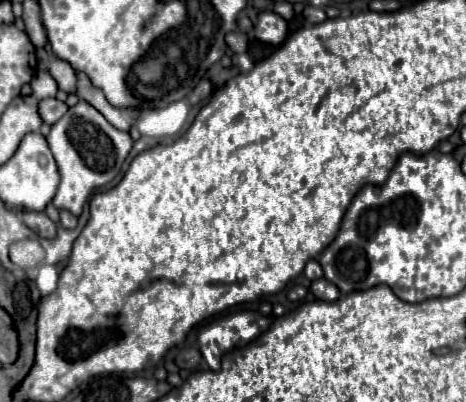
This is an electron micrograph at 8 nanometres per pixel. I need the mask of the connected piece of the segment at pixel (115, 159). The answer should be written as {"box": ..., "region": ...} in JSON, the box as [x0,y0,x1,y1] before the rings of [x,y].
{"box":[46,101,132,215],"region":[[[78,101],[74,107],[70,107],[68,113],[52,125],[46,141],[60,171],[60,187],[52,203],[58,209],[68,209],[74,215],[82,213],[84,203],[98,187],[104,187],[120,173],[120,167],[132,149],[130,133],[110,125],[108,119],[86,101]]]}

